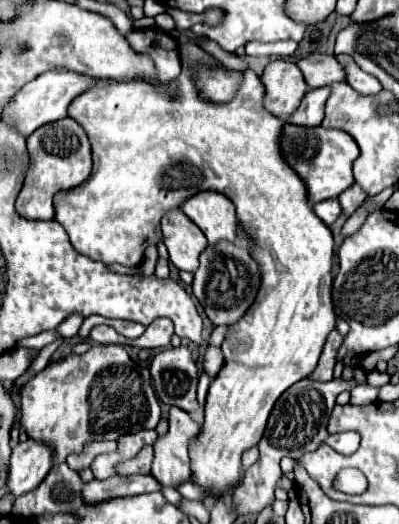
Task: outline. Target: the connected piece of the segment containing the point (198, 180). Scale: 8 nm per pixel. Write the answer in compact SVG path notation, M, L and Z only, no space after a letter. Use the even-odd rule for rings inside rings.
M193 42L181 45L179 50L181 75L175 81L169 81L163 89L137 81L101 83L73 99L69 105L69 117L75 119L89 137L93 171L91 177L79 187L57 193L53 205L55 221L63 225L71 245L79 253L107 265L119 263L133 267L141 265L145 249L161 239L161 215L179 207L191 195L213 189L227 195L235 203L243 229L247 235L255 237L257 251L251 255L257 259L263 279L249 315L231 325L231 331L223 341L221 349L225 355L225 365L209 385L205 423L197 437L191 439L189 447L191 481L207 491L227 493L239 485L243 473L241 455L261 441L275 401L285 389L305 379L315 369L323 343L329 331L335 329L335 313L331 303L333 277L329 275L333 267L335 241L329 227L317 215L313 215L313 207L307 199L301 179L295 175L295 171L291 171L291 167L287 167L287 163L283 163L283 155L279 155L279 131L283 129L283 121L263 109L265 87L255 71L243 71L243 85L231 103L207 105L197 95L191 69L197 61L211 67L217 67L219 63ZM171 89L175 89L175 99L169 95Z

